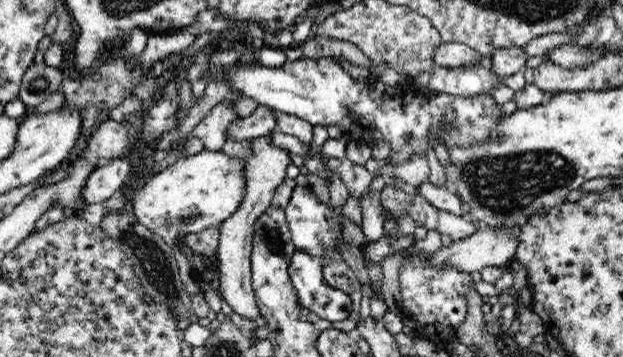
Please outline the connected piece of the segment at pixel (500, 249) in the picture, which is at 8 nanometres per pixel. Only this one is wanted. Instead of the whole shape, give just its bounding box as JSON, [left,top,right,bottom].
[428,225,521,273]

